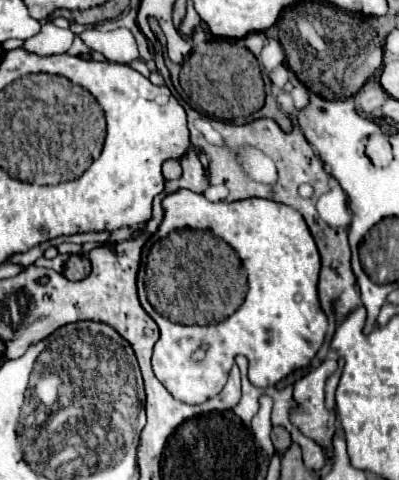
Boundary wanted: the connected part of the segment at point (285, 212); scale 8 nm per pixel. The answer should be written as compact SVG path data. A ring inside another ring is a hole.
M177 190L177 192L173 192L173 194L167 194L167 196L163 198L161 206L163 206L163 222L159 224L157 232L151 236L153 242L159 240L159 236L167 236L167 232L173 232L175 228L211 228L211 230L215 232L215 236L227 240L227 244L231 244L231 246L239 252L239 258L241 258L241 262L243 262L243 268L245 268L247 280L249 280L249 290L247 290L247 296L245 296L245 302L241 304L241 308L239 308L233 316L229 316L227 320L223 320L223 322L219 322L219 324L211 324L211 326L207 326L207 328L195 328L195 326L171 324L169 320L163 320L163 318L157 314L157 326L159 326L161 336L159 336L159 340L157 340L155 348L153 348L153 372L155 372L157 380L167 388L167 392L169 392L173 398L177 398L177 400L181 400L181 402L185 402L185 404L203 404L205 400L217 396L217 394L221 392L221 388L225 386L227 376L229 376L229 370L231 370L231 366L233 366L235 354L243 354L243 356L249 360L249 382L251 382L253 386L257 386L257 388L273 386L273 384L277 384L281 378L289 376L291 372L301 370L301 368L307 368L309 362L311 362L311 358L317 354L317 350L321 348L321 344L323 344L323 340L325 340L327 318L325 318L325 314L323 314L323 310L321 310L321 306L319 306L319 300L317 300L317 278L319 278L321 262L319 262L319 256L317 256L315 240L313 240L313 236L311 236L311 232L309 232L303 216L301 216L301 212L289 208L287 204L279 204L279 202L273 202L273 200L267 200L267 198L245 198L245 200L235 200L235 202L227 202L227 200L223 200L223 202L209 202L203 194L195 194L195 192L191 192L191 190ZM197 350L203 350L205 356L203 356L203 358L197 358L197 356L195 356Z

